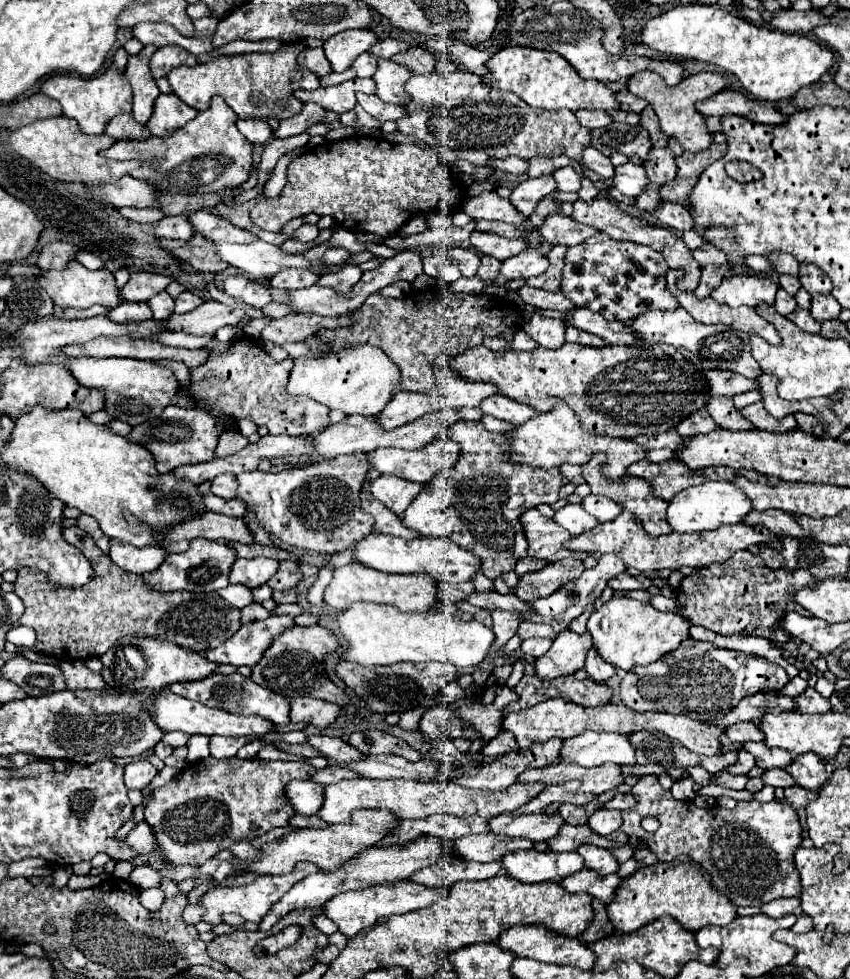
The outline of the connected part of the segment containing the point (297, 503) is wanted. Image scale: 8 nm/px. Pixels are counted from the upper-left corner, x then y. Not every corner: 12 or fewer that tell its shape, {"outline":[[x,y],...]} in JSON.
{"outline":[[368,453],[238,475],[288,545],[340,553],[374,533]]}

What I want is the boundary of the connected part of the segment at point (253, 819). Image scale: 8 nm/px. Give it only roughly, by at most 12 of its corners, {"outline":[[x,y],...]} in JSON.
{"outline":[[308,761],[190,763],[144,819],[172,865],[288,827]]}

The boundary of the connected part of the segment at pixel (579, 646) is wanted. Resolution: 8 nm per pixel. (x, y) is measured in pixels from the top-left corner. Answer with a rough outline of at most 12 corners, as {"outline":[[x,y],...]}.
{"outline":[[560,631],[536,675],[556,679],[584,667],[592,637]]}

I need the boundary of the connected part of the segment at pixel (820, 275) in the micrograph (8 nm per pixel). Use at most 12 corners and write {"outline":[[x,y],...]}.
{"outline":[[800,263],[798,279],[810,295],[830,293],[832,283],[814,263]]}

